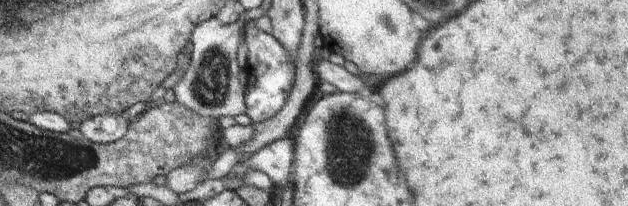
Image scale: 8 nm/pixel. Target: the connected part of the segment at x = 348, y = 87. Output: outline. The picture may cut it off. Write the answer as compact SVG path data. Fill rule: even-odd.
M324 56L314 66L319 83L329 82L338 88L340 93L367 94L368 87L364 86L364 80L358 75L352 75L341 65L329 62Z

